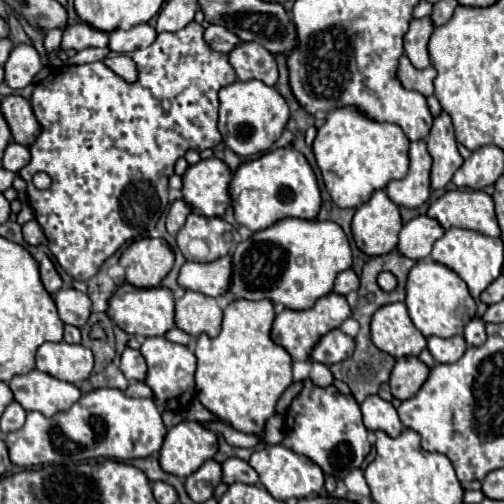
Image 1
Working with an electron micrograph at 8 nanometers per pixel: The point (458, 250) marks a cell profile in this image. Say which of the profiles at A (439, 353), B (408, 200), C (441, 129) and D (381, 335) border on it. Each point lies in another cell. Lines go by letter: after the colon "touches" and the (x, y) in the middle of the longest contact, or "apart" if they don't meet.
A: apart
B: apart
C: apart
D: apart

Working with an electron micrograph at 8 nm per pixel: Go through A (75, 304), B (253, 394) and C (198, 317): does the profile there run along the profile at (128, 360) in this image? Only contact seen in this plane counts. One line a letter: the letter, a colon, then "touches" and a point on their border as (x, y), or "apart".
A: apart
B: apart
C: apart

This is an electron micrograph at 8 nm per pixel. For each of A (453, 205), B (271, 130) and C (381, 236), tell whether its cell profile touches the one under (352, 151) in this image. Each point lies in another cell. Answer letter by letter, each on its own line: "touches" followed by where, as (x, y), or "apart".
A: apart
B: apart
C: touches (370, 197)

